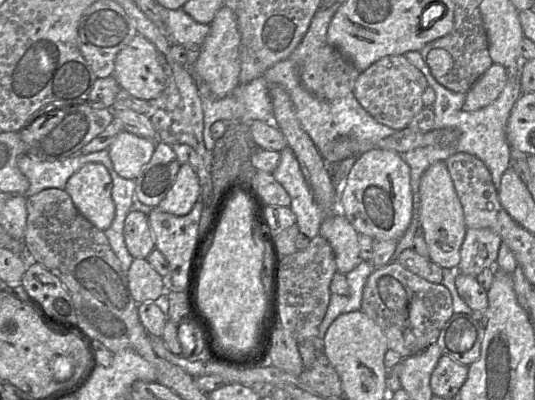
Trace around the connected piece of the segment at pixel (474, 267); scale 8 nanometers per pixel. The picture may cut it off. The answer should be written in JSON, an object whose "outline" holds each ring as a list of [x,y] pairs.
{"outline":[[[468,228],[460,249],[459,272],[477,277],[486,268],[495,268],[501,237],[488,228]]]}

